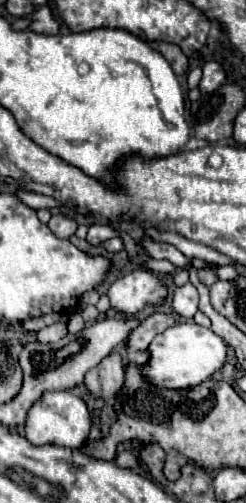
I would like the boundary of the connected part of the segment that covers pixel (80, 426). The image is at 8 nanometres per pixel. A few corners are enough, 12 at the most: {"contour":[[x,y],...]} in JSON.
{"contour":[[46,392],[28,412],[34,446],[82,448],[92,416],[78,392]]}

